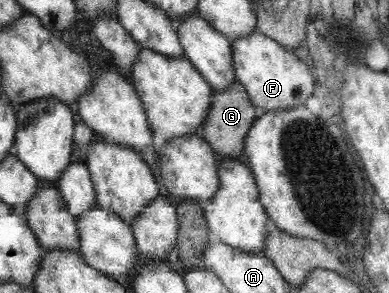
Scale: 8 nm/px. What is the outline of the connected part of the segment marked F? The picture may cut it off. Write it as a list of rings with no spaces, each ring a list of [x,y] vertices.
[[[252,30],[252,34],[230,41],[233,52],[235,79],[250,97],[251,104],[258,112],[284,110],[304,105],[312,93],[312,77],[308,67],[284,51],[282,45]]]

